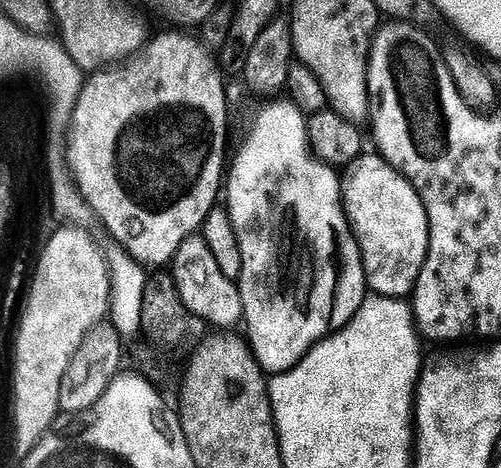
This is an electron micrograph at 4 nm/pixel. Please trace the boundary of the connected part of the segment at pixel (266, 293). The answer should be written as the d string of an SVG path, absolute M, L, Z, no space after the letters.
M282 239L275 240L272 244L250 245L248 243L243 249L243 272L237 281L243 303L242 323L247 324L245 339L251 345L255 360L263 367L268 377L290 372L320 340L327 336L324 325L327 325L328 313L333 310L337 286L336 268L329 268L329 264L325 266L313 264L313 256L309 254L311 298L325 306L321 310L299 308L299 314L297 314L297 302L291 298L285 298L281 292L279 280L283 274L283 250L285 250L285 242Z

